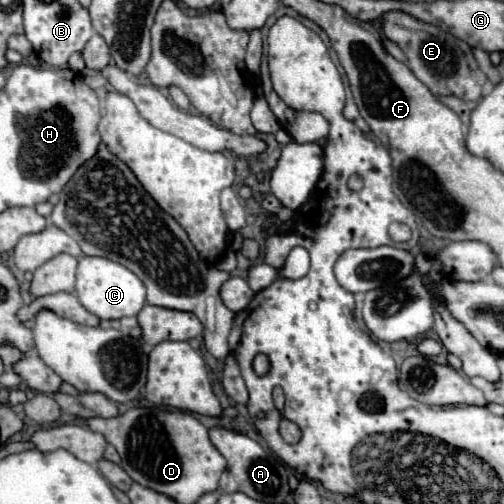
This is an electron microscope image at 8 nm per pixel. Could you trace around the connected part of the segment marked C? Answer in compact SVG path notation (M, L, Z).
M83 256L77 266L75 294L79 302L101 320L119 320L125 316L137 316L145 306L145 286L143 282L125 266L97 256Z

